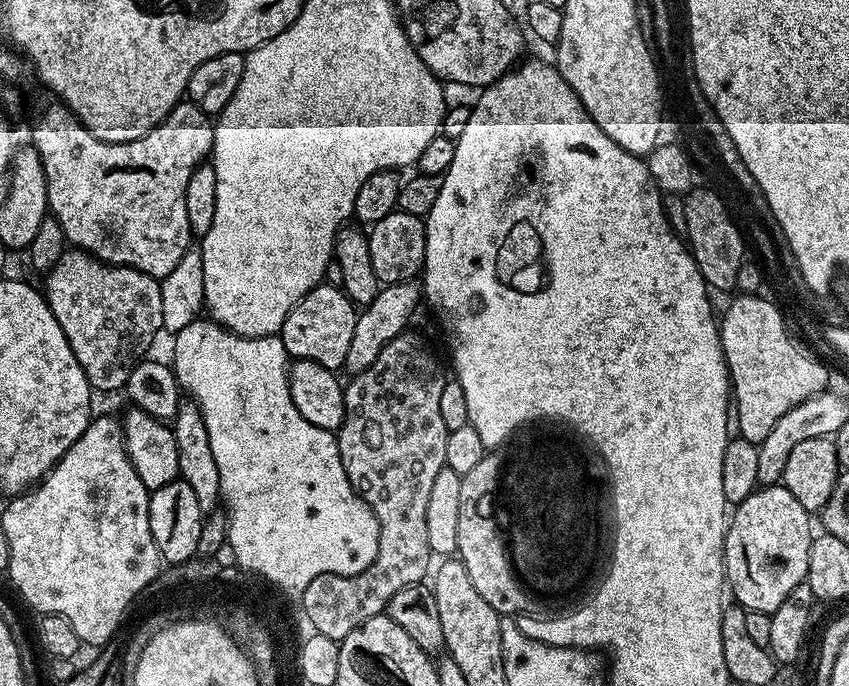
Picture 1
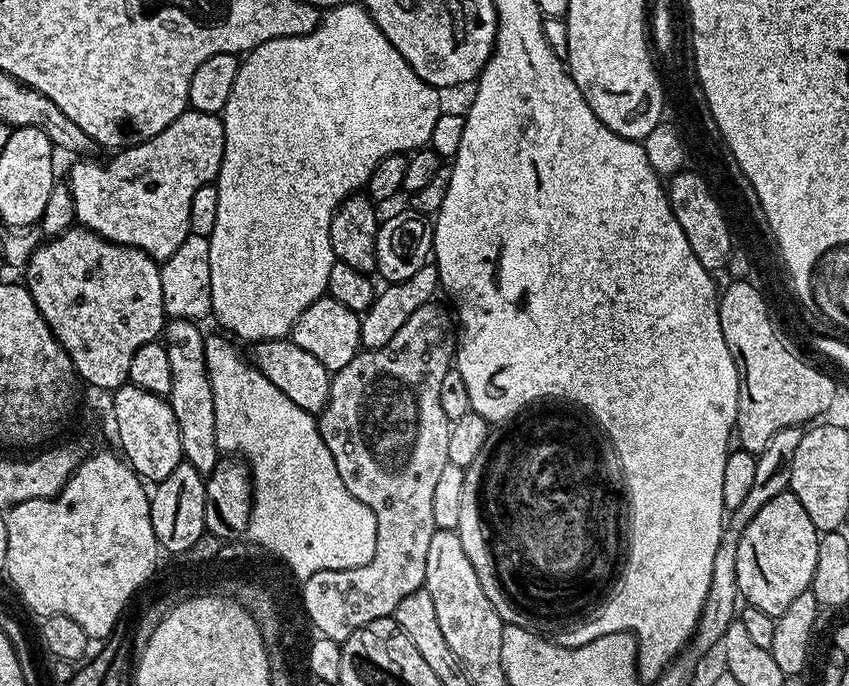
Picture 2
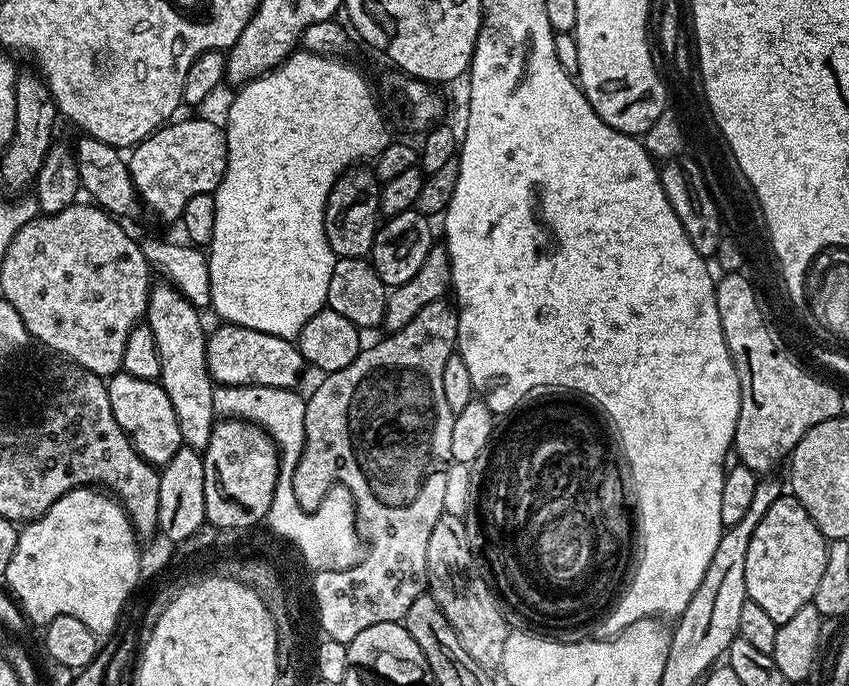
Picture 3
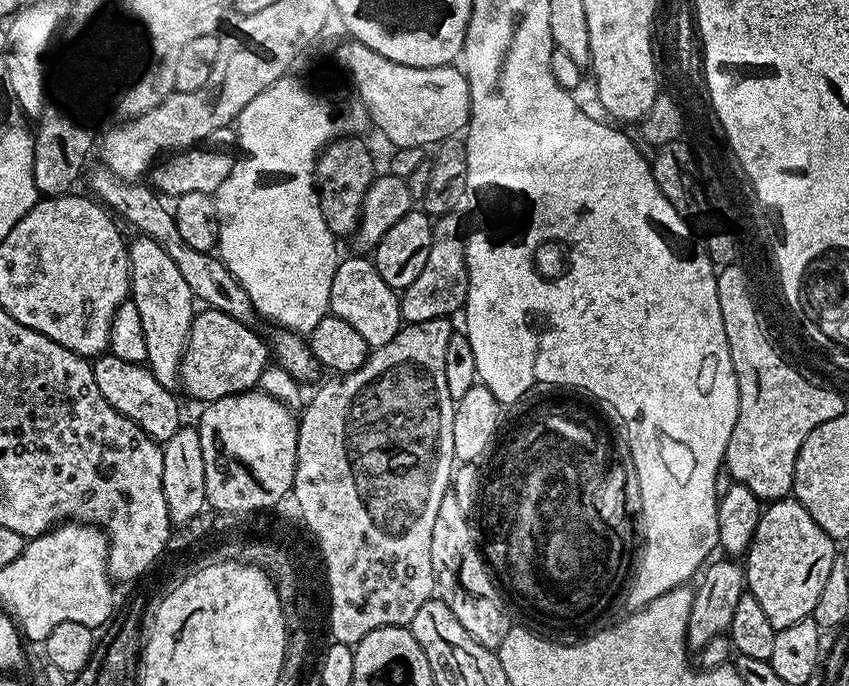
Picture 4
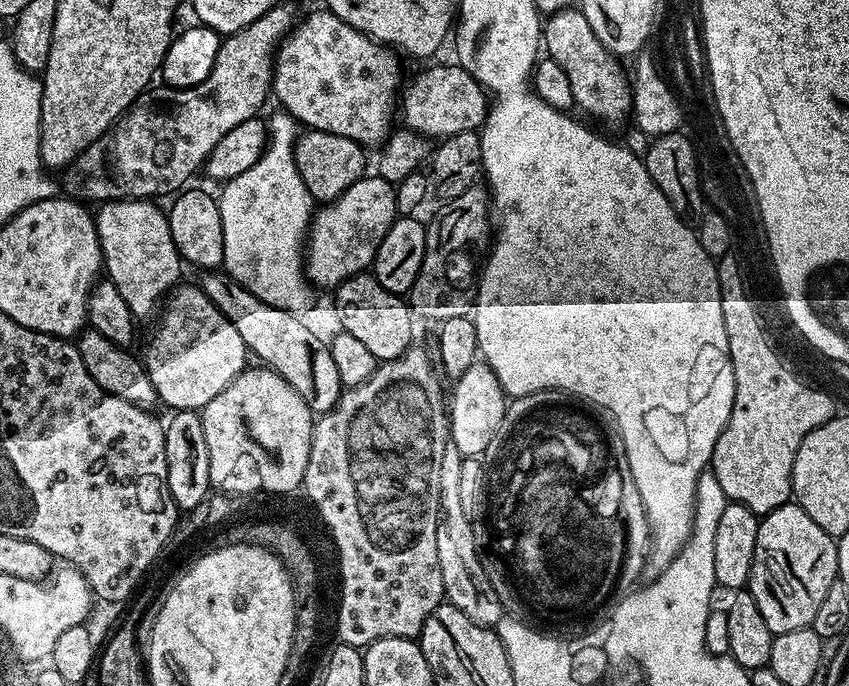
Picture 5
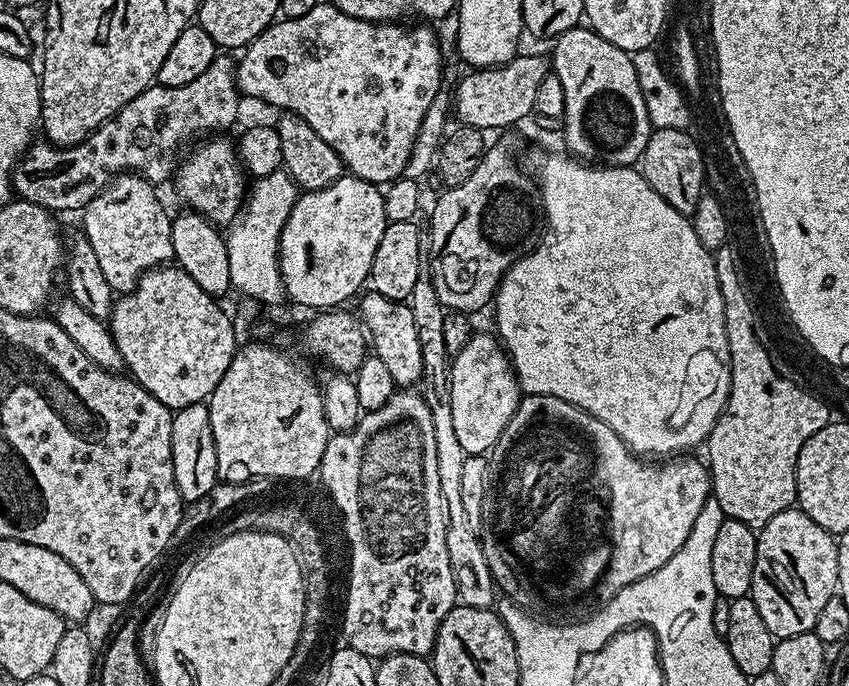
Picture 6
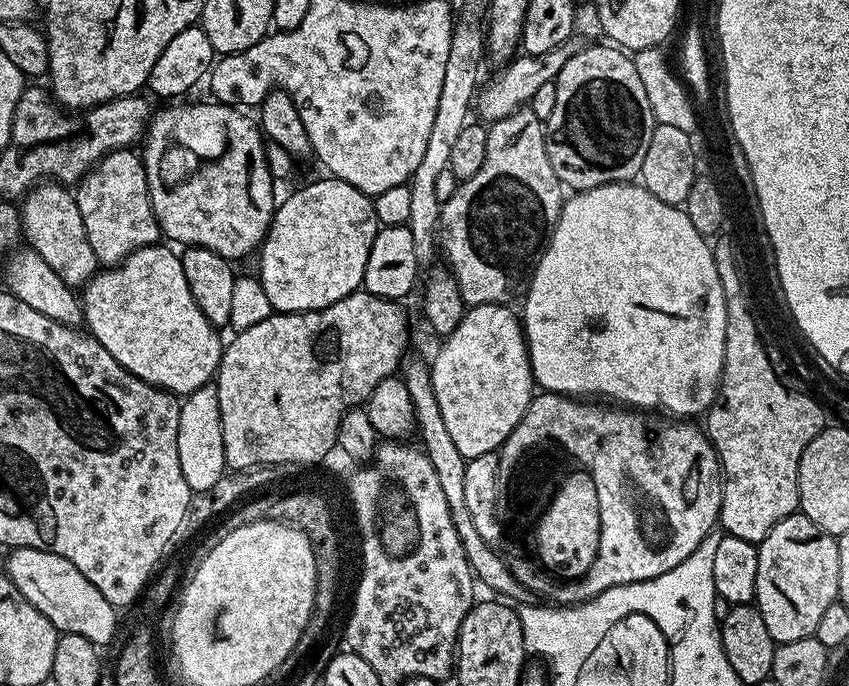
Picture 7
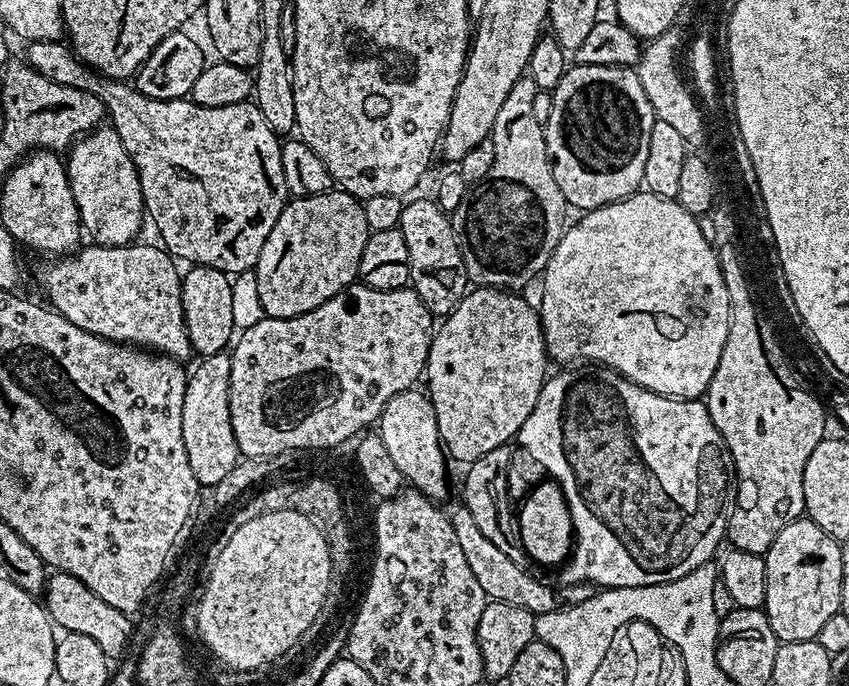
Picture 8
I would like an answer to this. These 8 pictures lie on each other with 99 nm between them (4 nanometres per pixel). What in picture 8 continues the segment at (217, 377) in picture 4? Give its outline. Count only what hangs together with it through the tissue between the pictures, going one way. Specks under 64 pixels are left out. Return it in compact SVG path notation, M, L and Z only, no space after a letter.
M133 242L113 248L108 248L105 244L89 243L71 254L53 259L52 265L44 272L44 292L49 300L47 303L58 314L62 314L62 318L74 322L74 326L90 334L115 340L117 344L131 344L156 354L171 356L181 362L187 361L187 356L191 357L193 350L182 314L181 269L176 269L177 261L163 247L155 243L140 243Z

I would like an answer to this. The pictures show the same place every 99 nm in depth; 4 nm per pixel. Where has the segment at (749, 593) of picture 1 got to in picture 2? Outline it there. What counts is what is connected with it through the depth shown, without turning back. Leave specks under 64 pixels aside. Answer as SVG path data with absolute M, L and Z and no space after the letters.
M791 490L778 494L758 514L742 532L737 550L737 586L739 595L749 605L762 614L777 617L783 614L786 606L798 598L798 594L809 591L814 578L814 565L818 563L818 542L821 533L817 532L810 514L802 510L802 502Z

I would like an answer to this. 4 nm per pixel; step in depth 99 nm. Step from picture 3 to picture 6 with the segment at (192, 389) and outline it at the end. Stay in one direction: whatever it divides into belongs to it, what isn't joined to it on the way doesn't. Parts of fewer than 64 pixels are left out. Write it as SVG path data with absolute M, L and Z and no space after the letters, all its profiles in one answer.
M125 172L111 180L82 210L82 235L94 246L98 263L113 293L132 292L144 273L167 265L174 257L173 217L160 201L157 185L144 176Z

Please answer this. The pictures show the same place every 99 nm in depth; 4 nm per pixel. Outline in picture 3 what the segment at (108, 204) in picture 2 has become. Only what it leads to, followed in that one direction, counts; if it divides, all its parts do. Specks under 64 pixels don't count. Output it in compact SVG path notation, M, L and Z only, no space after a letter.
M180 120L169 122L157 128L152 135L131 149L127 157L129 173L140 196L143 207L164 220L179 221L186 210L186 202L198 194L215 193L222 182L228 165L228 138L223 127L212 120Z

